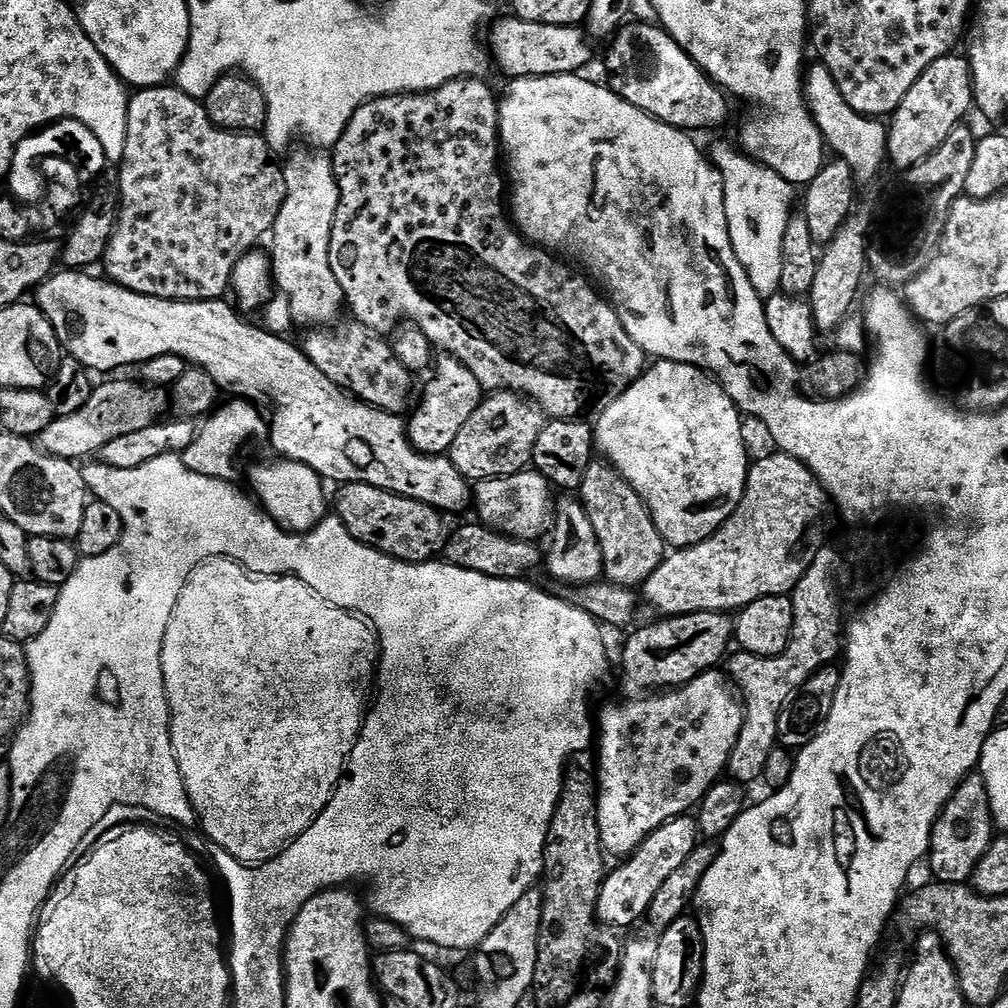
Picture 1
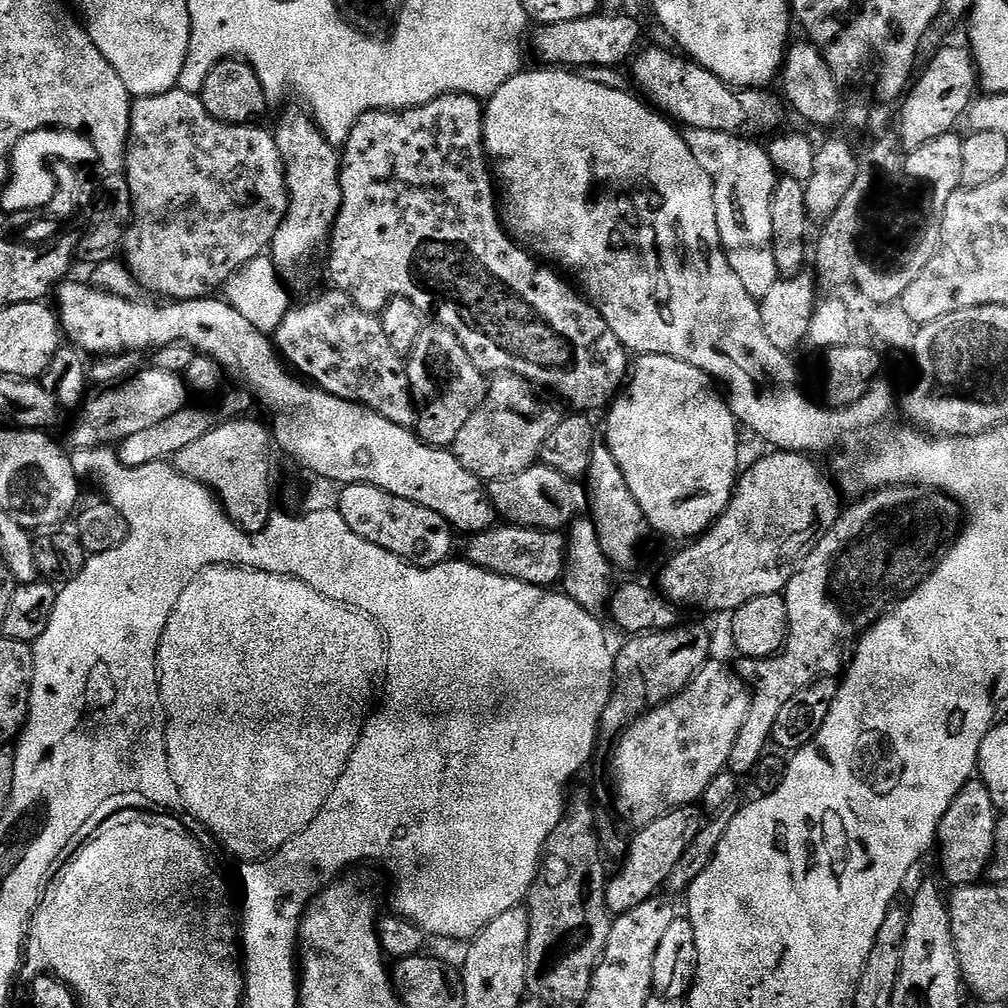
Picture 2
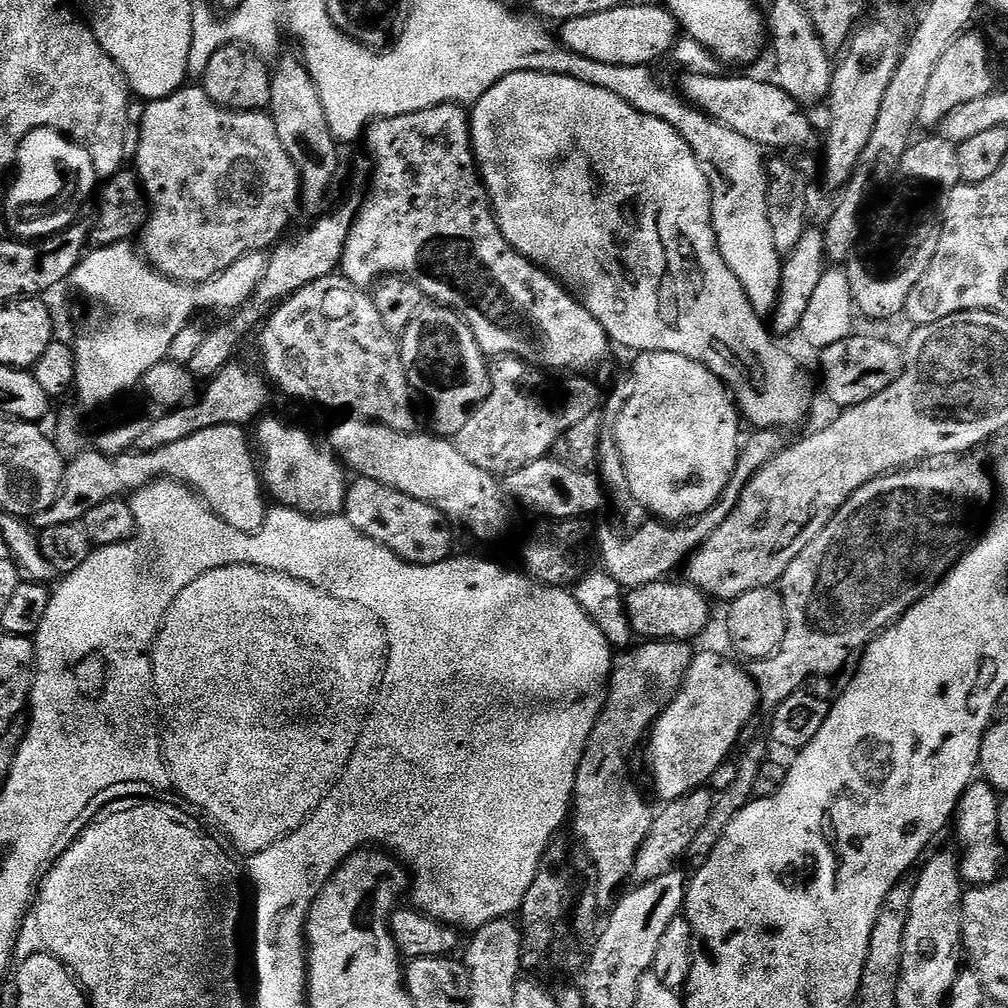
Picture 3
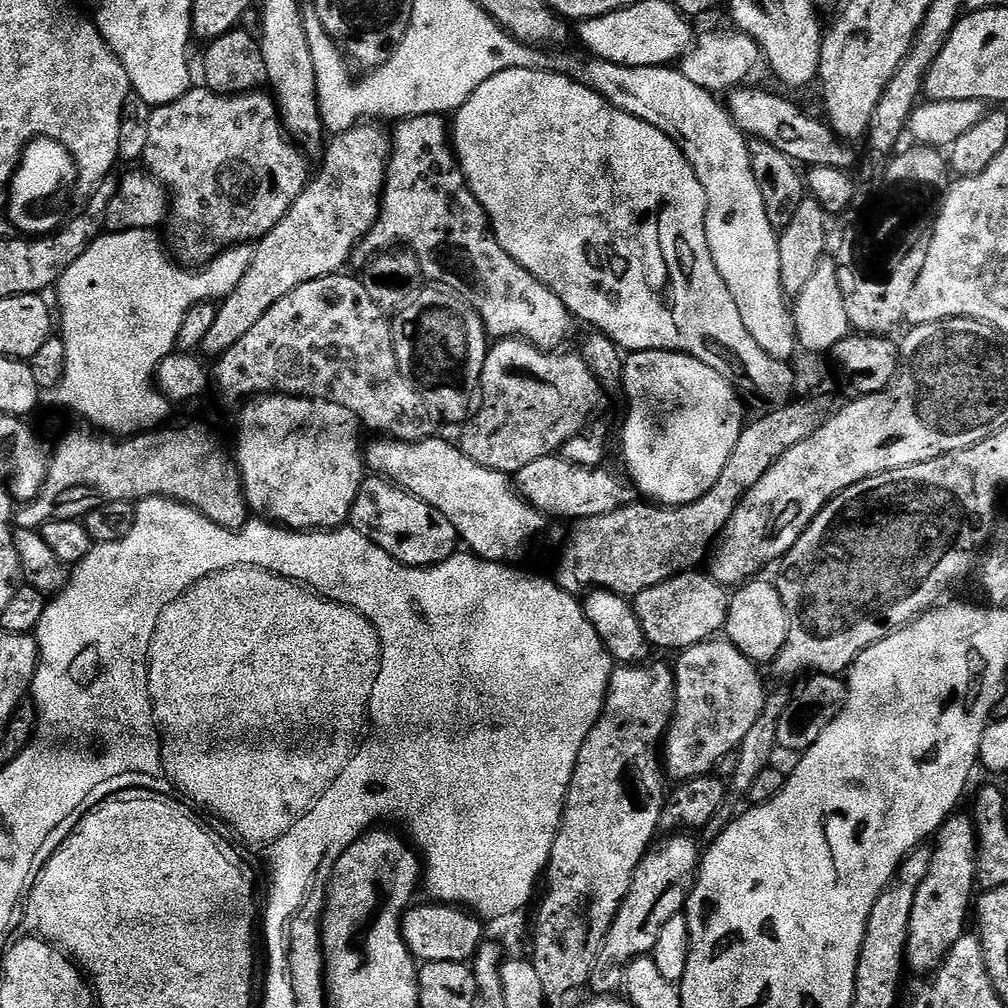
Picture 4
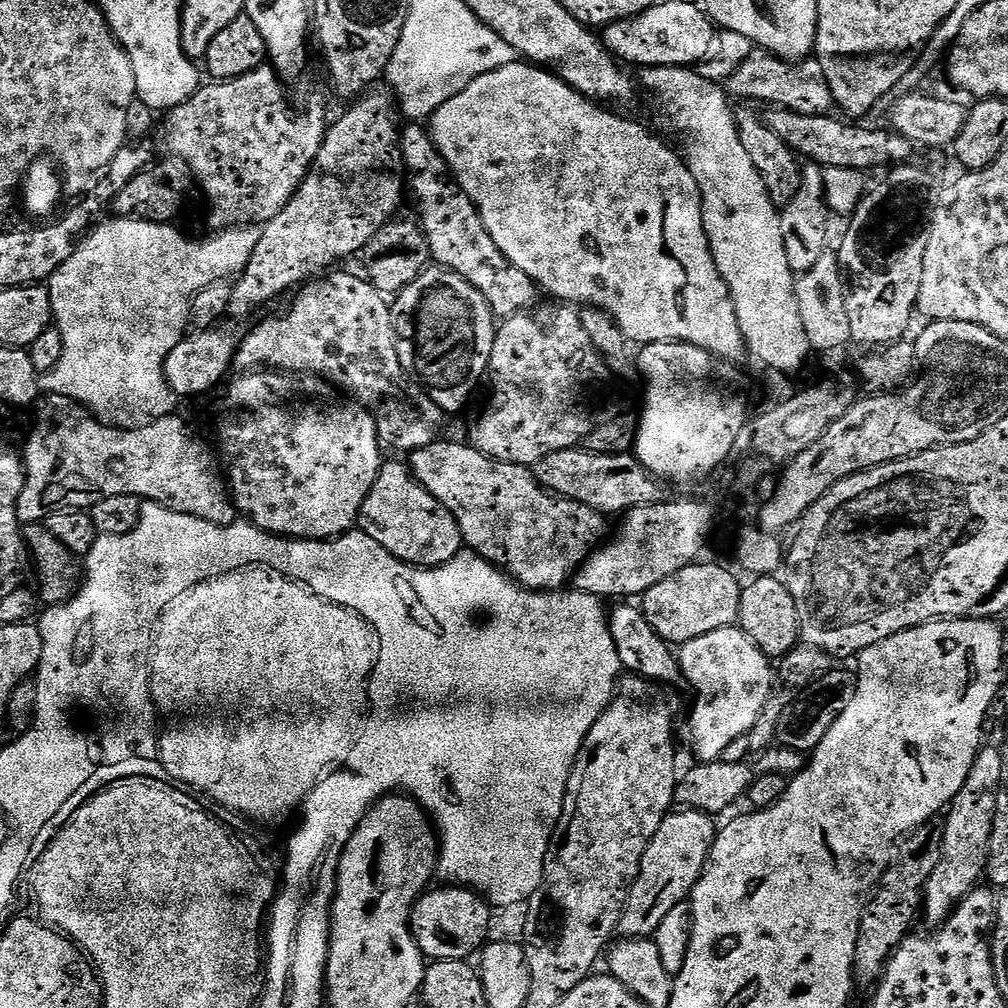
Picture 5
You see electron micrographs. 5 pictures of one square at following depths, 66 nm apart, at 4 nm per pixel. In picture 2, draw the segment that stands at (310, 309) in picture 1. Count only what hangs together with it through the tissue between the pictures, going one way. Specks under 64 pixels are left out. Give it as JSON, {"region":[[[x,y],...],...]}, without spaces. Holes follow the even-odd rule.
{"region":[[[296,104],[290,105],[281,114],[280,125],[274,128],[276,145],[284,156],[289,200],[286,218],[282,218],[282,226],[278,226],[272,239],[270,255],[277,273],[284,278],[300,276],[311,266],[316,244],[323,245],[331,237],[342,206],[340,152],[337,145],[324,137],[307,107]]]}

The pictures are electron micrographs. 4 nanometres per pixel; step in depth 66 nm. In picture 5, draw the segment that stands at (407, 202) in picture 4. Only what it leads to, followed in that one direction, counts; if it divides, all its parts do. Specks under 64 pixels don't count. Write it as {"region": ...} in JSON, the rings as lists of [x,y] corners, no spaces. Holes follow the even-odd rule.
{"region":[[[412,122],[403,129],[402,147],[406,184],[410,196],[416,199],[416,208],[420,211],[418,223],[424,229],[428,245],[432,251],[432,260],[441,268],[457,272],[470,286],[474,286],[486,298],[497,317],[507,318],[527,313],[536,300],[538,286],[514,262],[507,260],[498,250],[494,238],[486,230],[480,217],[480,209],[459,184],[456,183],[448,163],[436,148],[432,133],[427,127]]]}

